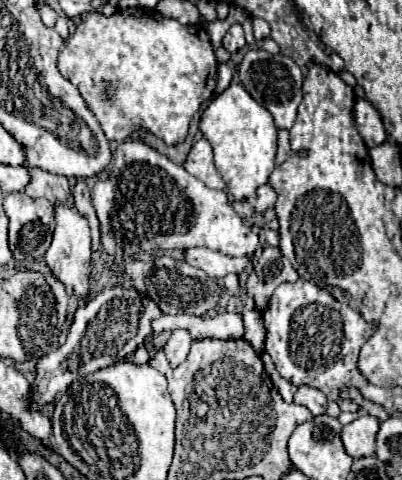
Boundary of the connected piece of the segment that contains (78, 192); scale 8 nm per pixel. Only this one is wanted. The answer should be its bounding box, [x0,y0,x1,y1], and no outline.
[72,179,100,251]

